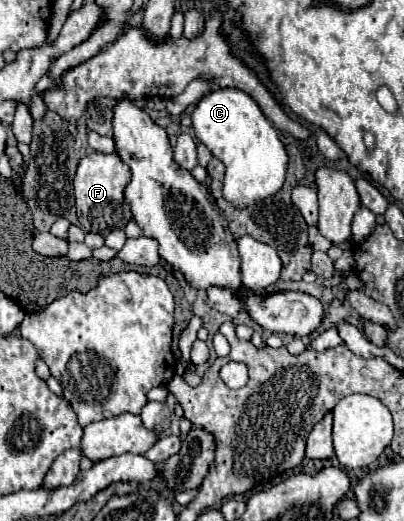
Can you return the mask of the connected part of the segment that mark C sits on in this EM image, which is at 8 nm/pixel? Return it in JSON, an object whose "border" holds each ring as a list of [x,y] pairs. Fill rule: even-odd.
{"border":[[[232,87],[206,93],[192,113],[192,129],[194,137],[226,165],[222,191],[230,205],[244,209],[256,201],[272,197],[284,185],[288,167],[286,149],[278,139],[274,125],[264,117],[262,109],[248,93]]]}

